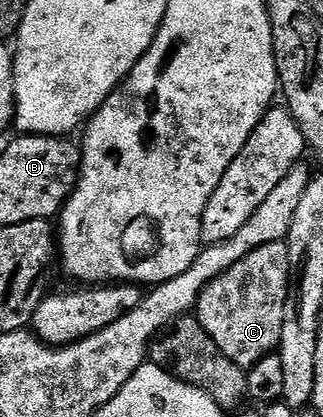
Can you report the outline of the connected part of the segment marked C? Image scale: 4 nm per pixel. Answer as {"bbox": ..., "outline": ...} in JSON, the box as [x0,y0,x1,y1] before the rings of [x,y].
{"bbox":[196,242,292,371],"outline":[[[286,242],[264,244],[260,248],[248,252],[248,256],[244,256],[244,260],[232,264],[232,268],[228,268],[228,272],[216,276],[207,284],[202,295],[198,297],[196,317],[204,328],[204,332],[208,332],[208,336],[212,336],[216,348],[220,348],[220,352],[224,352],[224,356],[228,356],[228,360],[232,360],[232,364],[247,371],[260,360],[264,360],[264,356],[277,351],[280,344],[280,332],[284,332],[286,301],[290,298],[291,289],[292,267],[289,245]]]}

